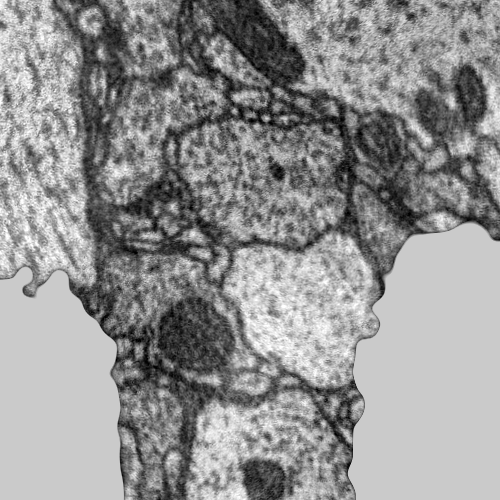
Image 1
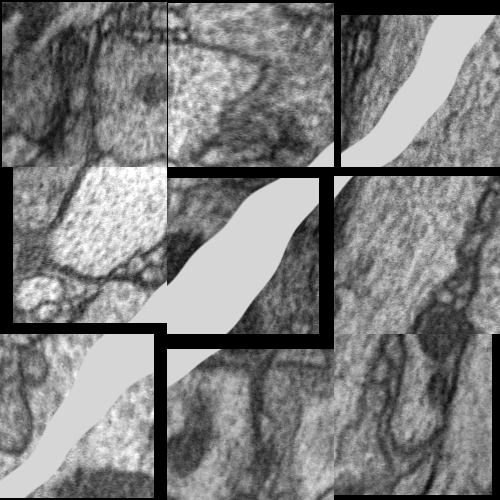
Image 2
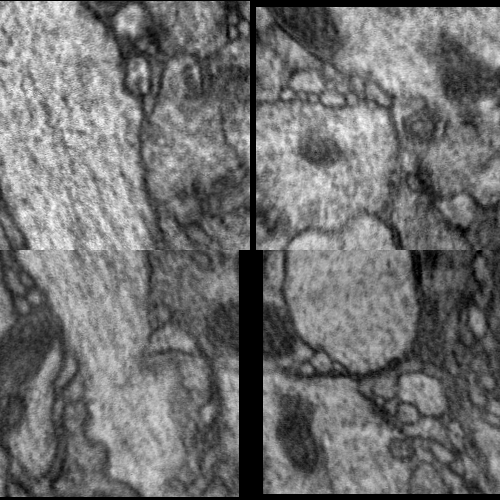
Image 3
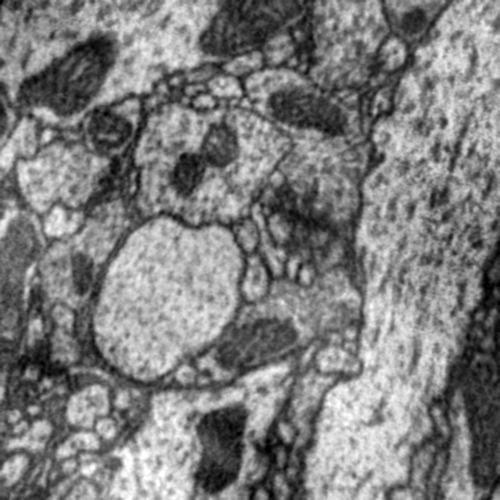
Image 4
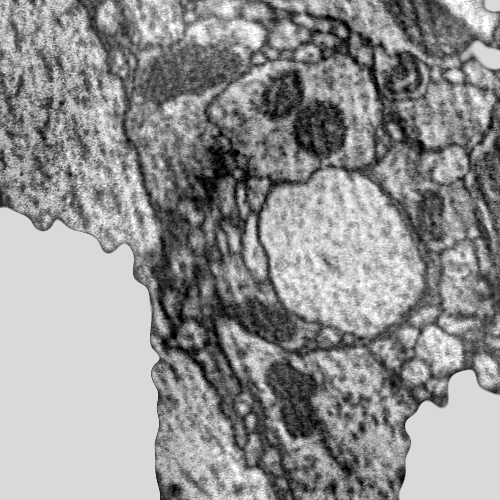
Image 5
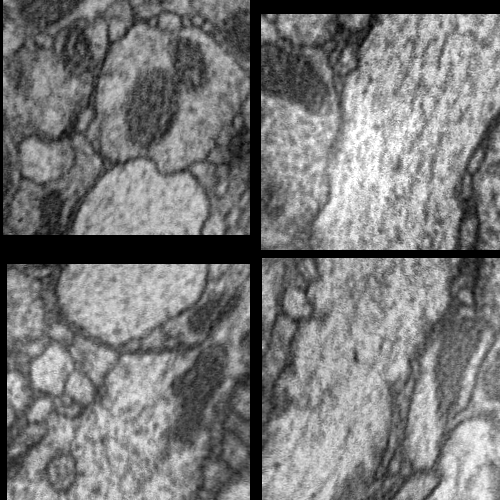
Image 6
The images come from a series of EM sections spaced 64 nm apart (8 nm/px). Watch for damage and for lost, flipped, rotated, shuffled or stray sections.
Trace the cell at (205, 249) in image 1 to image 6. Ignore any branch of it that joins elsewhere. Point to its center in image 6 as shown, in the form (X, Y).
(202, 171)

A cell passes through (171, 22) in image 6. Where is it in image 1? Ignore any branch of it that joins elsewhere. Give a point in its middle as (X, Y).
(294, 118)

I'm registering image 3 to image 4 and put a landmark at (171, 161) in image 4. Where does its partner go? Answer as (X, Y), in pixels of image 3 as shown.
(365, 155)

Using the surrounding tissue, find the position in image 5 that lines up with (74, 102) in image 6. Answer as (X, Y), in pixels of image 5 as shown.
(408, 118)

